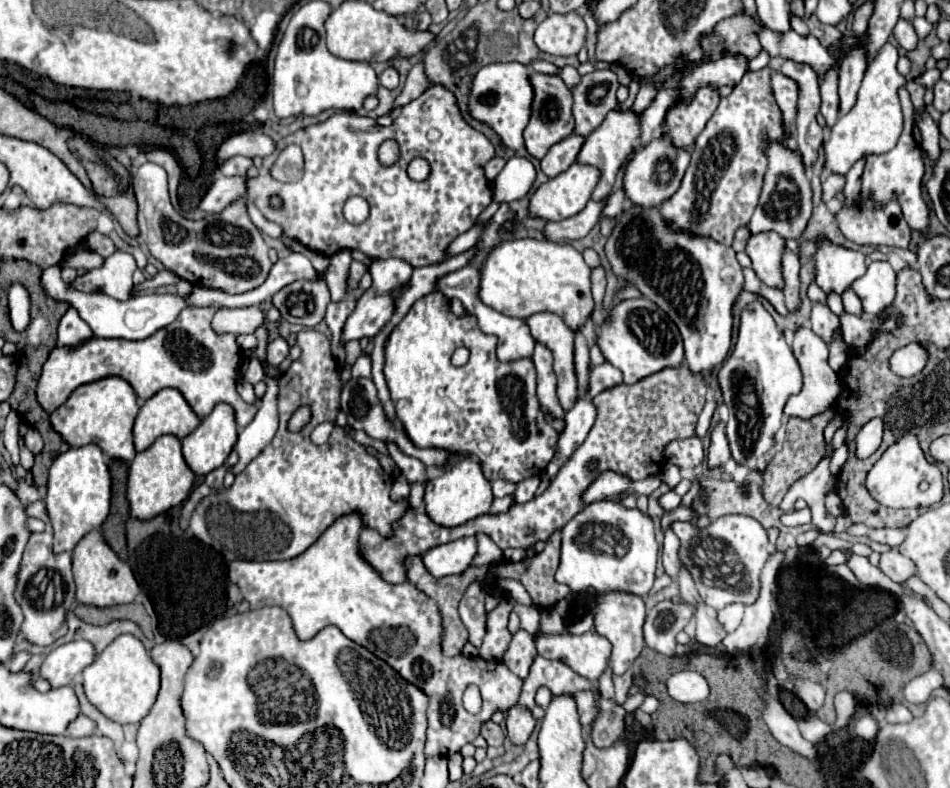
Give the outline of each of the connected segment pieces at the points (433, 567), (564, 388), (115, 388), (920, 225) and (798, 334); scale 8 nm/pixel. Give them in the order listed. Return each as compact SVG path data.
M468 536L430 548L422 556L422 562L434 578L442 578L464 572L474 556L476 556L476 538Z
M550 312L534 314L524 322L530 328L532 336L554 352L554 372L558 378L556 394L560 406L566 412L580 398L574 370L574 332L562 322L562 318Z
M112 376L76 388L68 402L50 414L50 424L72 448L96 444L110 458L132 462L132 458L136 456L132 442L132 426L138 410L140 408L132 386L126 380Z
M902 86L902 90L898 90L898 96L900 96L902 110L904 110L904 130L902 130L902 136L900 136L898 144L890 152L868 156L866 168L864 168L864 174L862 174L862 196L872 194L876 204L882 206L882 204L886 204L892 198L892 194L896 194L908 226L918 230L918 232L922 232L922 234L926 234L926 230L928 230L928 206L922 200L924 162L922 162L922 154L920 154L920 146L918 146L918 142L912 136L914 106L912 106L910 94L908 94L908 90L904 86Z
M808 326L798 328L792 334L792 350L796 360L800 362L802 374L804 374L804 386L798 394L790 396L784 408L786 416L798 416L798 418L812 418L820 412L824 412L826 408L832 406L832 402L840 396L840 380L838 374L834 374L834 370L828 366L828 344L818 338L818 334L814 334Z

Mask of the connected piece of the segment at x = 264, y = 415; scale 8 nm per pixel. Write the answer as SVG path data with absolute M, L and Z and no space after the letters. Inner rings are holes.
M266 378L266 384L268 384L268 390L260 402L260 408L254 420L238 432L238 442L234 448L240 456L240 462L230 467L234 474L240 474L246 468L246 464L270 444L270 440L278 430L278 408L276 408L278 378Z

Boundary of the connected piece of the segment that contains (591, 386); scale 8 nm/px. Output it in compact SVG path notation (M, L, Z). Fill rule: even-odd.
M604 362L600 366L592 366L590 368L590 376L588 376L588 396L594 398L596 394L600 394L602 390L608 390L612 386L622 384L622 372L618 368L614 368L612 364Z

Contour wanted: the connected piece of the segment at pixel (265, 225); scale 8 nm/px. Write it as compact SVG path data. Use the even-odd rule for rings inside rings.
M250 206L250 216L252 216L252 222L254 222L262 232L266 232L266 234L272 236L272 238L280 238L280 234L283 233L282 228L280 228L278 224L274 224L274 222L268 222L254 206Z

